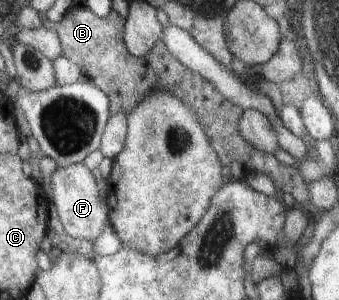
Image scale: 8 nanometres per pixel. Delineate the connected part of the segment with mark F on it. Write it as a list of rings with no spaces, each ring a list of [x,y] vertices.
[[[83,163],[57,168],[51,177],[51,186],[45,188],[52,191],[52,186],[53,193],[49,199],[57,210],[65,232],[73,238],[95,242],[108,226],[110,208],[106,198],[99,195],[93,173]]]

